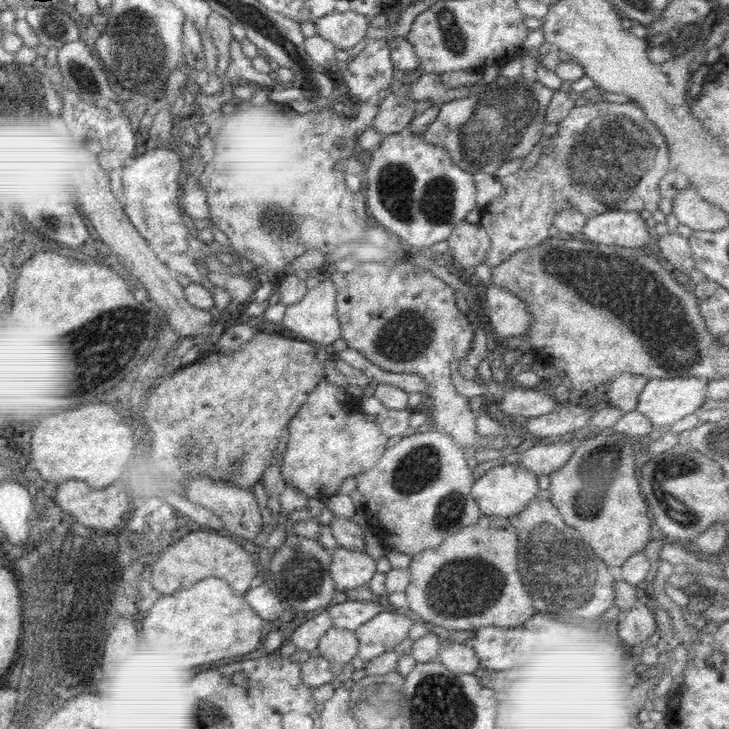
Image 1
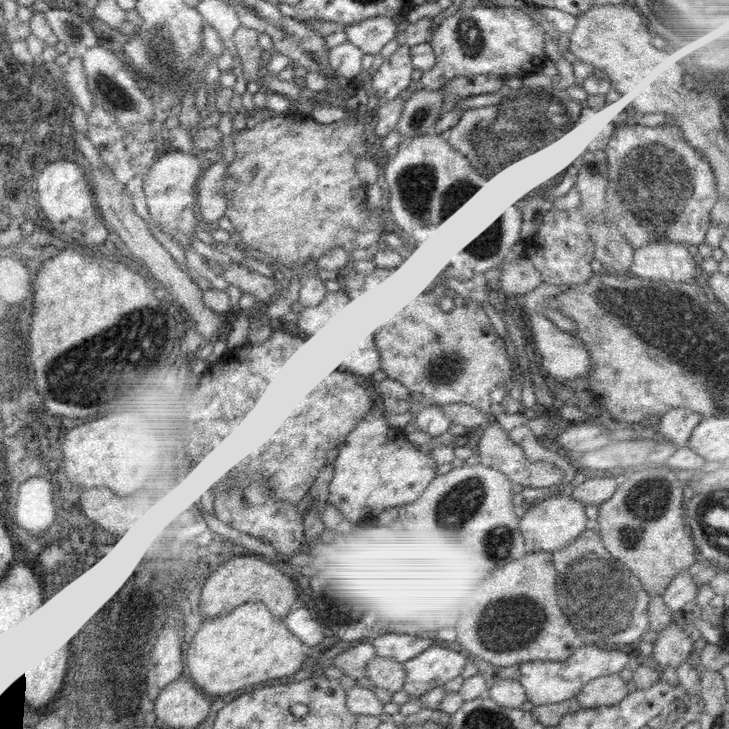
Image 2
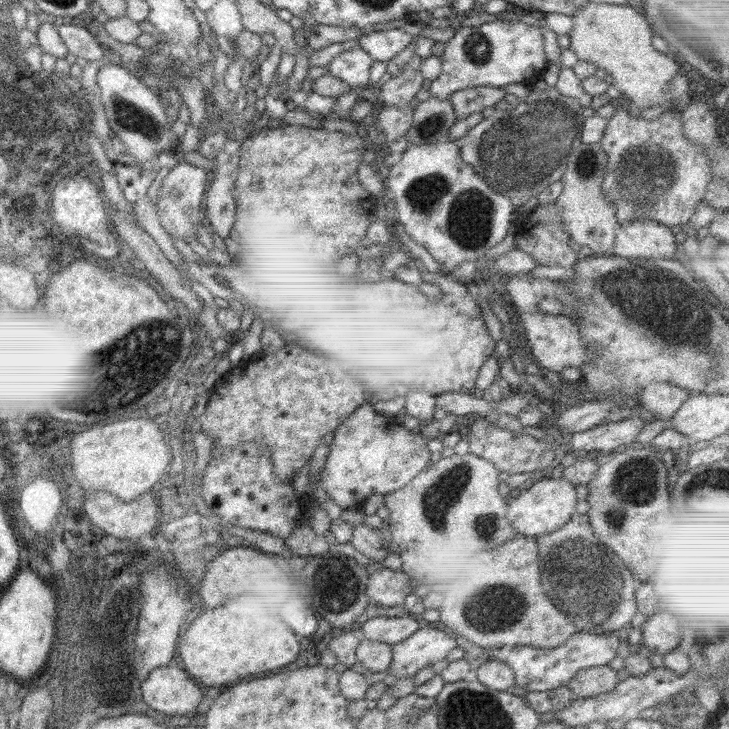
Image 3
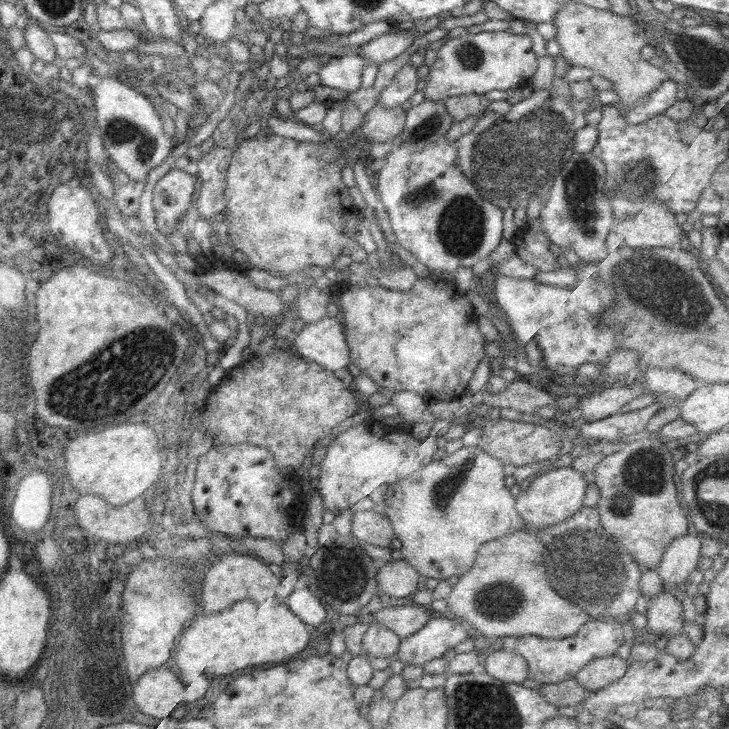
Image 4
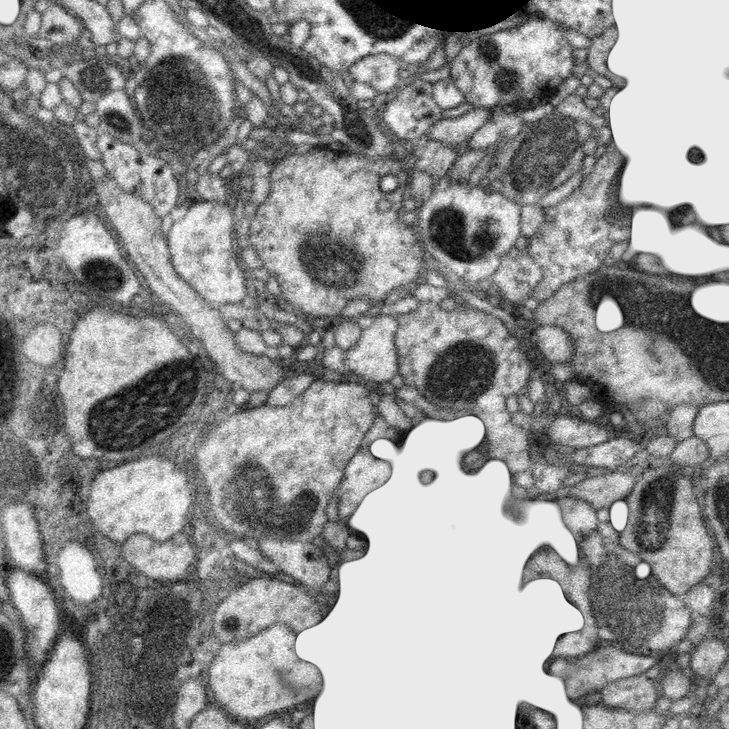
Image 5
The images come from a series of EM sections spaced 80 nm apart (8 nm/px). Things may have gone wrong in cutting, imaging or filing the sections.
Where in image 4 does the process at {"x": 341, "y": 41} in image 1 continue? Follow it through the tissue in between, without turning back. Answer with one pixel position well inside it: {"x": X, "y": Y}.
{"x": 386, "y": 47}

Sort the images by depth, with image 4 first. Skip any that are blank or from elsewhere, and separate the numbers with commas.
4, 3, 2, 1, 5

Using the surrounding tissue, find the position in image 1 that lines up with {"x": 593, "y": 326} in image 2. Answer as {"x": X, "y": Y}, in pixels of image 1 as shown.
{"x": 543, "y": 288}

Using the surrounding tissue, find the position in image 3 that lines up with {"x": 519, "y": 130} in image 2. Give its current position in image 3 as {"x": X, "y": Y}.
{"x": 528, "y": 140}

